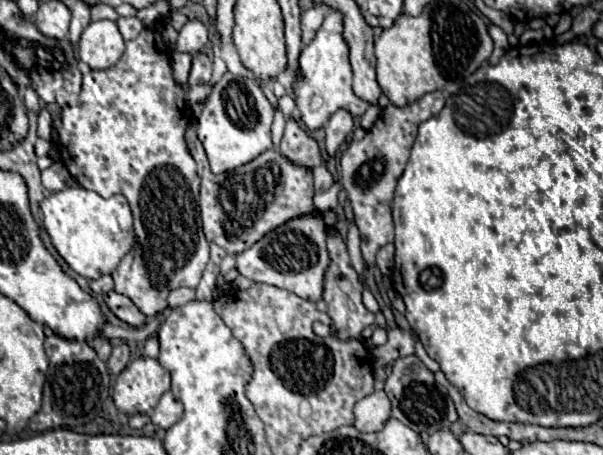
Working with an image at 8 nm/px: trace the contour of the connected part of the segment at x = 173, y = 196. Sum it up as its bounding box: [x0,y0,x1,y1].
[46,27,210,317]

